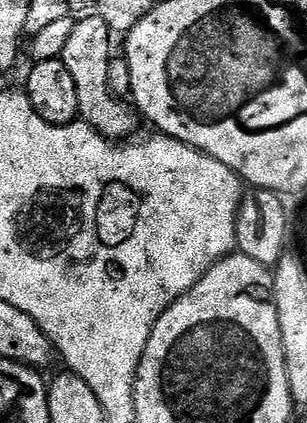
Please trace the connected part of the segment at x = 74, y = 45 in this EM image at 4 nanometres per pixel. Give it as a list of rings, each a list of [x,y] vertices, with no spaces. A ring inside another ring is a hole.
[[[98,16],[81,17],[76,22],[74,32],[70,32],[70,40],[66,40],[62,60],[74,79],[74,88],[78,88],[79,117],[106,139],[128,140],[135,135],[132,133],[136,130],[138,114],[127,101],[113,95],[110,84],[107,83],[107,73],[114,57],[112,41],[114,35],[109,30],[106,20]]]

